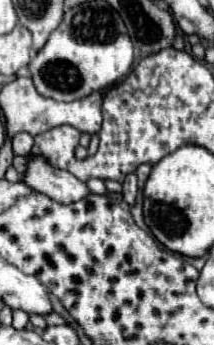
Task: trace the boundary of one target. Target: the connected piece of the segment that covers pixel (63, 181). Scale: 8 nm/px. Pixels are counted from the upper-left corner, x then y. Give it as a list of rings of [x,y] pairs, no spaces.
[[[33,159],[23,179],[25,183],[29,183],[29,187],[51,197],[61,205],[69,205],[91,195],[89,187],[75,175],[71,175],[69,171],[49,167],[49,163],[45,163],[43,159]]]

